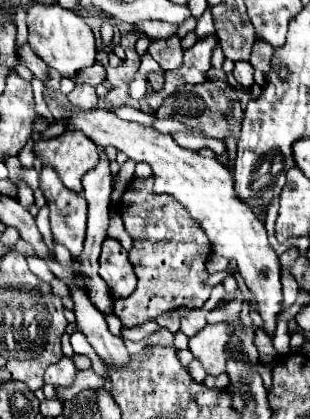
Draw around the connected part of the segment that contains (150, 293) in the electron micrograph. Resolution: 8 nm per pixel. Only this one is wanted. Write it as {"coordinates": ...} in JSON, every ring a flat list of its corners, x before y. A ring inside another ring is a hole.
{"coordinates":[[153,177,133,179,119,203,125,229,133,237,129,261,133,263,139,279,135,295,115,301,115,315,125,327,141,325,149,319,155,319,159,313,179,307,199,309,211,295,211,289,203,285,203,281,209,277,205,259,211,254,211,243,205,231,199,223,187,217,187,209,179,201,175,201,171,195,155,195,151,189],[192,253,201,257,191,257]]}

